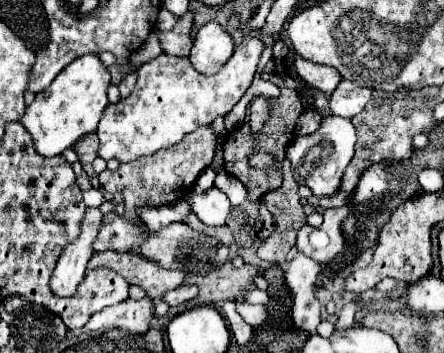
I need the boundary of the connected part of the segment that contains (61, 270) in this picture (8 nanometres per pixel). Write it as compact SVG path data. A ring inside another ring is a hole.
M86 209L86 215L80 223L80 235L62 249L62 255L58 257L56 269L50 279L50 287L56 295L68 297L76 291L78 283L82 281L86 273L86 265L90 257L94 255L92 243L98 233L98 223L102 219L100 209Z

